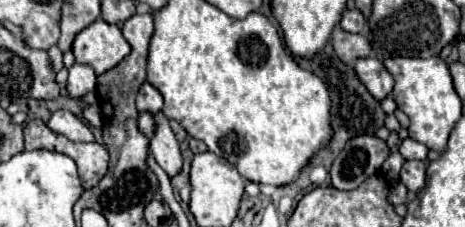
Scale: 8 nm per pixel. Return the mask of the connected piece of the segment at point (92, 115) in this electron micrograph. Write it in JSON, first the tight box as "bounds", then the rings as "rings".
{"bounds":[84,106,104,126],"rings":[[[88,106],[86,110],[84,110],[84,118],[86,118],[86,122],[90,124],[90,126],[102,126],[104,124],[104,118],[102,118],[102,112],[100,112],[100,108],[98,106]]]}

